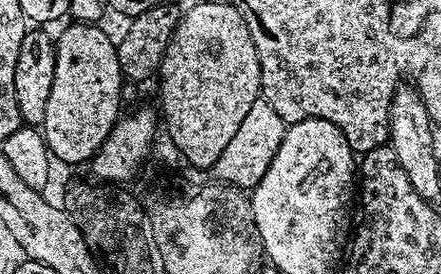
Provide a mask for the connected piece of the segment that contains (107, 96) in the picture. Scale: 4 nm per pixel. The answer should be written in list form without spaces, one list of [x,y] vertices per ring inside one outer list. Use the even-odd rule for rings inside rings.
[[[67,23],[67,28],[56,36],[55,77],[52,81],[52,92],[48,97],[46,117],[40,125],[45,135],[49,155],[55,161],[63,160],[66,164],[82,164],[93,161],[94,155],[108,138],[115,124],[120,119],[118,112],[118,95],[122,92],[124,77],[118,61],[118,50],[115,41],[109,40],[98,24]]]

